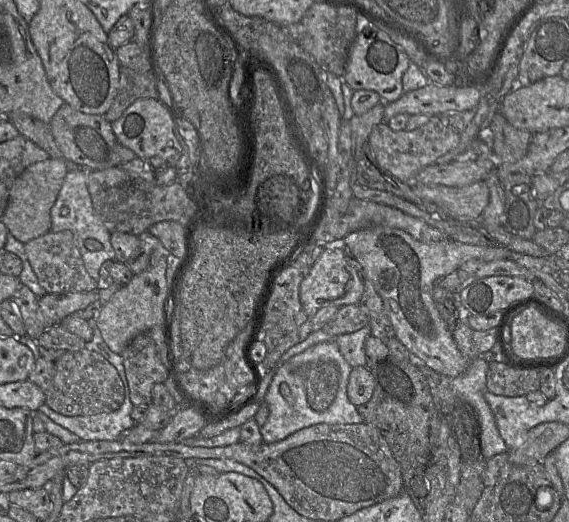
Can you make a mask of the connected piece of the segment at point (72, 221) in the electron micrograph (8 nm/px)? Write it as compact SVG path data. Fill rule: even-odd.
M71 170L67 172L56 201L50 211L50 231L72 232L74 243L79 248L85 269L90 277L97 282L100 281L99 269L101 265L107 260L115 261L115 252L110 242L111 233L104 226L93 208L92 199L87 188L88 173L89 171L87 170ZM87 239L97 240L101 243L102 248L100 250L89 251L85 246Z

